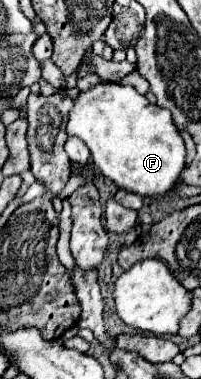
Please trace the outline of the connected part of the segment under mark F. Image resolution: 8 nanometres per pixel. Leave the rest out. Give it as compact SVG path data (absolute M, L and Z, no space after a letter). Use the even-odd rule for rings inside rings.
M107 81L81 93L69 113L67 133L77 135L89 147L91 159L103 177L141 197L157 199L167 195L185 169L185 143L171 113L151 105L133 87Z

